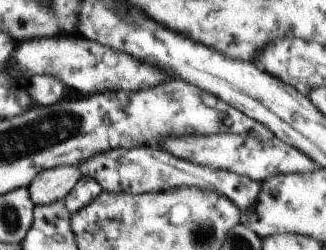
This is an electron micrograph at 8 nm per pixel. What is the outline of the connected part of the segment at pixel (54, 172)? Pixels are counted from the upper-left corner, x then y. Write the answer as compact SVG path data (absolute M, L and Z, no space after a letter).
M57 166L38 173L27 186L30 198L35 205L49 205L62 200L72 192L75 184L82 178L77 166Z

